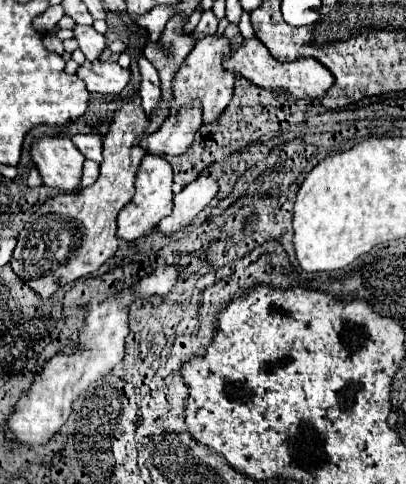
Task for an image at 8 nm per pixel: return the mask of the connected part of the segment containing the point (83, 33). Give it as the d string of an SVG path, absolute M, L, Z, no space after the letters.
M75 26L75 40L79 42L79 48L83 50L83 54L89 62L99 60L107 48L105 36L95 32L93 26Z

